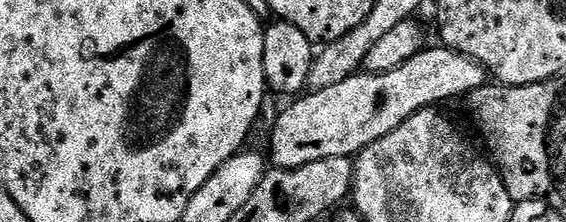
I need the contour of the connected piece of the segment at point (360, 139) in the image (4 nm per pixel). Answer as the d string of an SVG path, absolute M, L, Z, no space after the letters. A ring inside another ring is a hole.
M442 45L428 46L417 53L417 57L405 61L405 65L380 75L356 73L345 81L337 81L337 85L318 88L311 93L315 95L304 94L280 110L269 138L271 159L275 162L272 164L291 171L313 161L358 156L363 148L397 129L415 112L424 107L443 105L439 103L455 99L458 95L470 96L488 79L486 67L468 55L450 51Z

